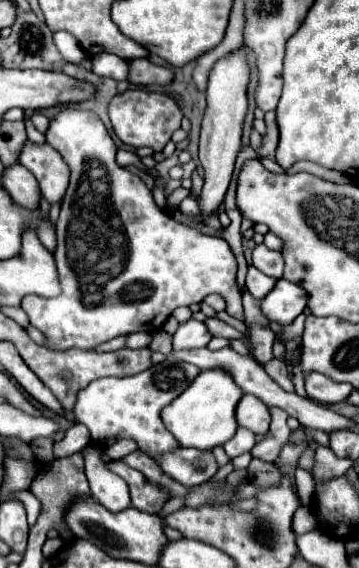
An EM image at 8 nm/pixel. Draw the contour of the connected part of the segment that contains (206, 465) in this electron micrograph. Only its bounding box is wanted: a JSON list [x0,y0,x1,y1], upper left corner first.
[158,448,218,486]

